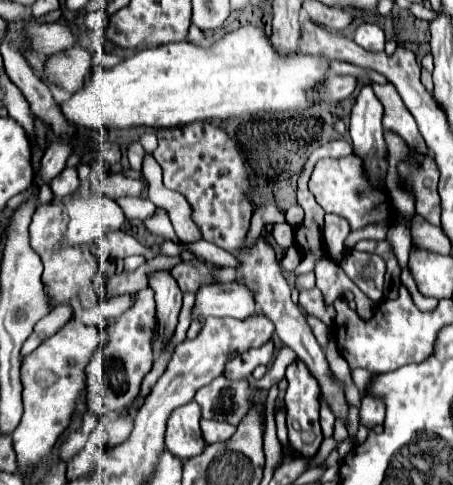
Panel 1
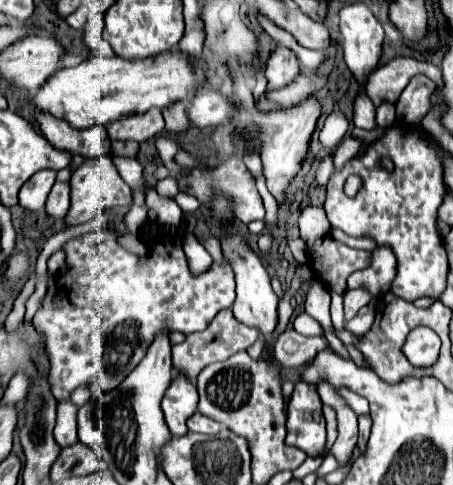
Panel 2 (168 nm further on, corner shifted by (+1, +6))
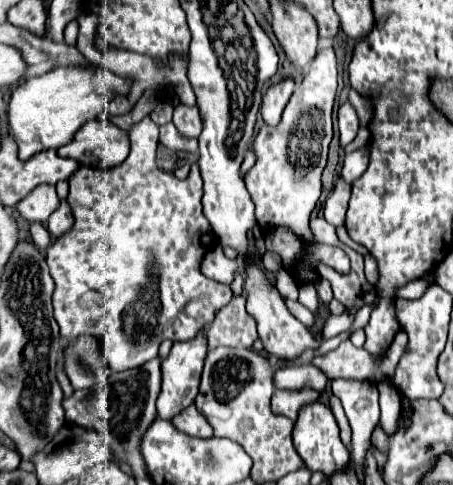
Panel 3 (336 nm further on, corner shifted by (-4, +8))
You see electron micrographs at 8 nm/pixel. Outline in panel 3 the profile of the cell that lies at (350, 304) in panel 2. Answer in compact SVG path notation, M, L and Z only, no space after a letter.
M345 310L341 316L329 316L329 318L327 318L327 322L325 322L325 328L323 328L323 338L327 340L327 338L337 336L339 332L349 330L349 326L351 326L351 322L353 322L353 318L355 318L355 314L353 314L353 312L349 312L349 310Z

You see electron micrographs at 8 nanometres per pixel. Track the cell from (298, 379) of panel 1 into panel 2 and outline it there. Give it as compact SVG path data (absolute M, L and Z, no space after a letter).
M296 382L288 402L288 436L286 442L304 450L308 456L324 454L326 426L322 416L322 402L314 384Z

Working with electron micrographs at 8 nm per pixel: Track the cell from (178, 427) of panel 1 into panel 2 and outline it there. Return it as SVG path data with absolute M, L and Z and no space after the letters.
M174 378L162 400L162 412L174 436L188 434L186 420L192 416L192 412L196 412L196 406L198 406L196 386L186 378Z

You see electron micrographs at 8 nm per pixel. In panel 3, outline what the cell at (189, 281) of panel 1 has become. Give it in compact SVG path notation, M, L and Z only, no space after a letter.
M145 116L141 122L133 124L129 130L129 138L131 138L131 152L127 156L127 160L115 168L109 170L101 170L101 168L89 168L89 166L81 166L71 178L69 178L69 196L67 196L67 204L71 206L75 224L71 228L71 232L67 232L63 238L59 238L57 242L53 242L47 248L47 264L51 268L51 276L55 280L55 292L53 292L53 308L55 308L55 320L61 328L61 336L65 340L71 340L71 336L79 336L79 334L93 334L103 342L103 350L109 362L109 368L113 372L121 372L121 370L129 370L133 366L141 366L149 360L153 360L157 356L157 348L161 344L161 340L165 338L165 330L169 330L171 326L175 328L175 340L189 340L195 336L197 330L207 328L213 320L215 314L231 302L233 292L229 286L213 282L211 278L205 278L199 270L199 264L203 260L203 256L213 248L213 230L209 220L203 216L201 212L201 196L203 196L203 180L199 174L197 164L191 168L189 176L185 180L175 178L175 174L163 172L157 168L155 164L156 149L159 143L159 127L155 122L151 122L149 116Z

